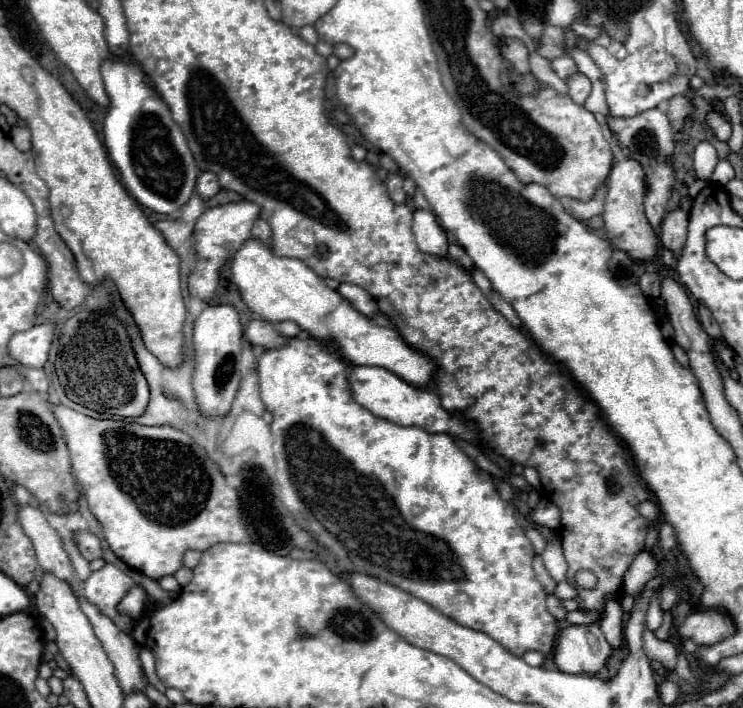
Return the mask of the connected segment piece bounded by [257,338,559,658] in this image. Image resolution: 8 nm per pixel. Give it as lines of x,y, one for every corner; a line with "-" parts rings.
289,338
283,348
267,348
259,356
259,386
261,386
261,400
265,408
273,414
271,422
271,434
273,434
273,454
277,462
277,484
279,484
279,500
287,514
295,518
299,526
313,532
323,548
329,550
329,554
319,556
325,566
341,574
341,570
355,570
365,572
371,576
381,578
383,582
391,582
393,586
399,586
401,590
425,600
441,614
453,618
461,626
479,630
495,638
503,648
507,648
515,656
523,656
529,650
537,650
543,656
553,656
555,638
559,634
557,620
549,614
545,606
545,590
535,578
533,572
533,556
535,550
531,546
531,540
527,538
525,530
519,526
515,518
515,508
511,502
505,502
499,492
495,490
493,478
489,472
481,470
473,458
469,458
449,434
429,434
423,428
417,426
399,426
385,418
377,418
367,408
357,404
351,396
351,386
347,380
347,362
341,358
339,352
331,350
329,346
319,344
317,338

